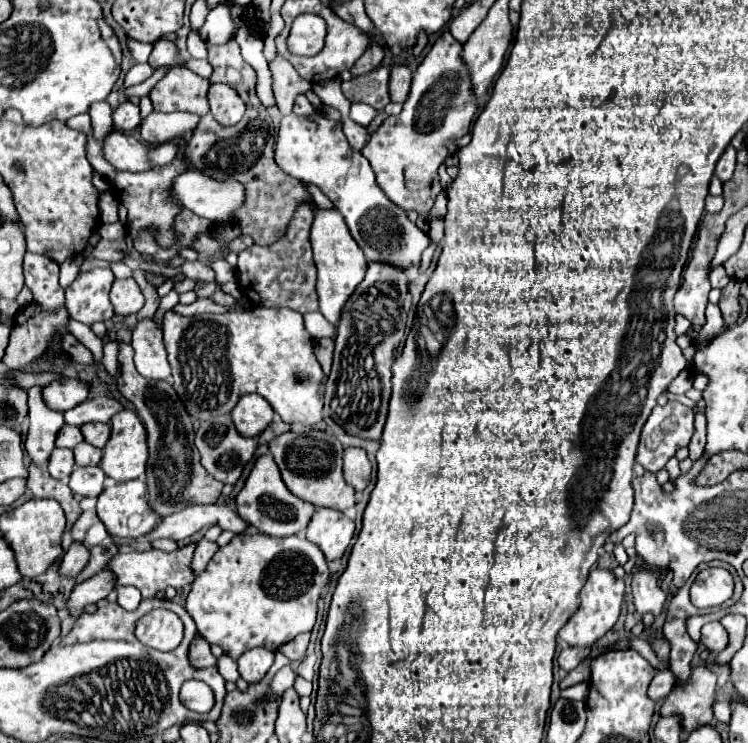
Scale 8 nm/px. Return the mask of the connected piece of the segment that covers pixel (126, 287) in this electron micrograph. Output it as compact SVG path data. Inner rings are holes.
M133 278L115 280L109 298L115 308L115 314L121 314L121 316L137 314L143 308L143 294Z

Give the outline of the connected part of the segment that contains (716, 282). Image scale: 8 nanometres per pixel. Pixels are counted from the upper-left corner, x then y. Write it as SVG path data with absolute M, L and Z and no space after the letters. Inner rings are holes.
M715 266L711 270L711 274L709 274L709 280L711 280L713 288L725 288L727 282L729 282L729 276L727 276L727 272L725 272L723 266Z

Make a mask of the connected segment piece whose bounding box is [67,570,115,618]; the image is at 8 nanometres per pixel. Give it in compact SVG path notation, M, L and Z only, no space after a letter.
M103 570L99 574L95 574L93 578L81 582L81 584L75 584L75 588L67 600L67 612L77 618L79 614L83 614L85 606L107 598L107 594L113 590L113 586L115 586L115 576L111 576L111 572L103 572Z

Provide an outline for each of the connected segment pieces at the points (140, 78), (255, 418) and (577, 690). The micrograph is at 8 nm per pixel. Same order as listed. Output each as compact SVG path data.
M135 64L135 66L127 72L127 76L125 76L125 88L145 82L151 74L153 74L153 68L151 68L149 64Z
M243 396L239 404L235 406L235 412L231 412L231 418L239 430L241 436L259 436L273 420L273 408L263 400L261 396Z
M583 682L583 684L575 684L571 688L561 690L560 696L568 700L585 700L587 698L587 684Z

